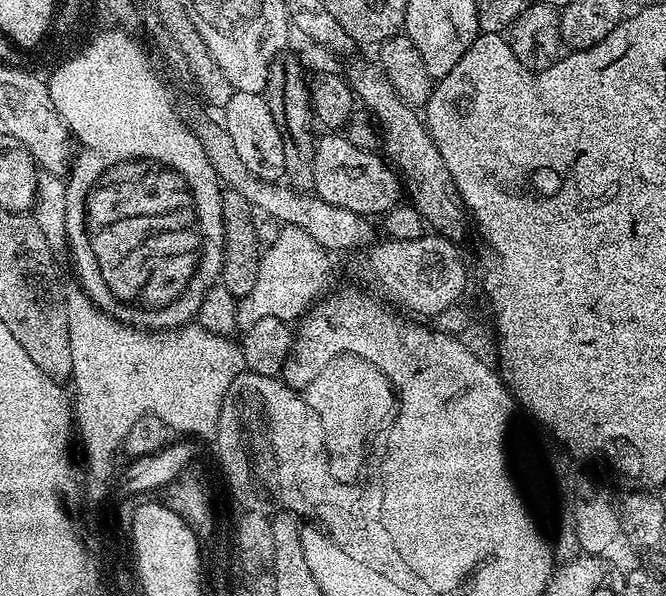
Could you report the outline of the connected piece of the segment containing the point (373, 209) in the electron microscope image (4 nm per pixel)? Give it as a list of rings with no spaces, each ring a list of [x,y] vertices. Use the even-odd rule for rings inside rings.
[[[321,135],[315,141],[315,195],[333,206],[340,206],[367,218],[379,217],[401,203],[402,181],[383,155],[375,151],[358,150],[358,146],[348,141],[347,135],[324,135],[328,136]]]

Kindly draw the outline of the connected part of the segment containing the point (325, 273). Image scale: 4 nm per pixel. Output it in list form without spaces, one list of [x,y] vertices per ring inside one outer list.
[[[283,225],[280,230],[270,248],[261,253],[254,290],[237,301],[236,318],[241,329],[247,330],[261,318],[299,321],[330,290],[332,264],[329,251],[296,225]]]

